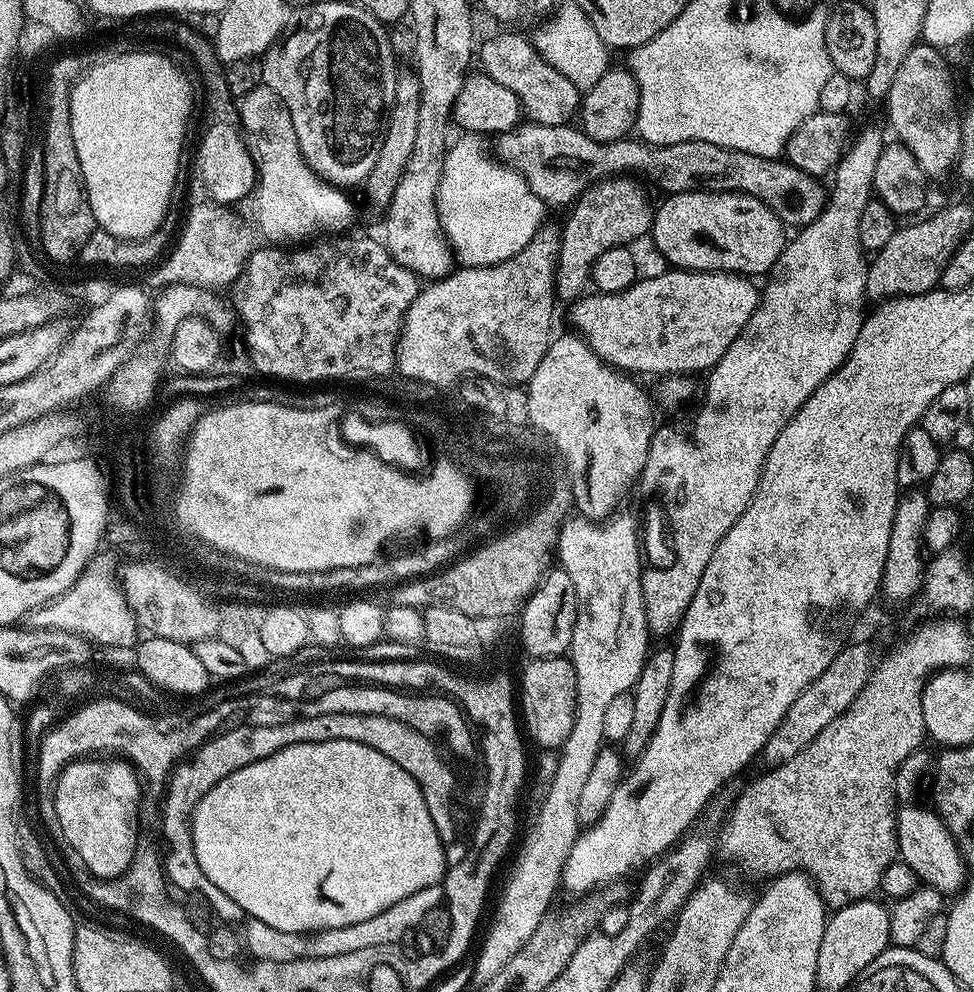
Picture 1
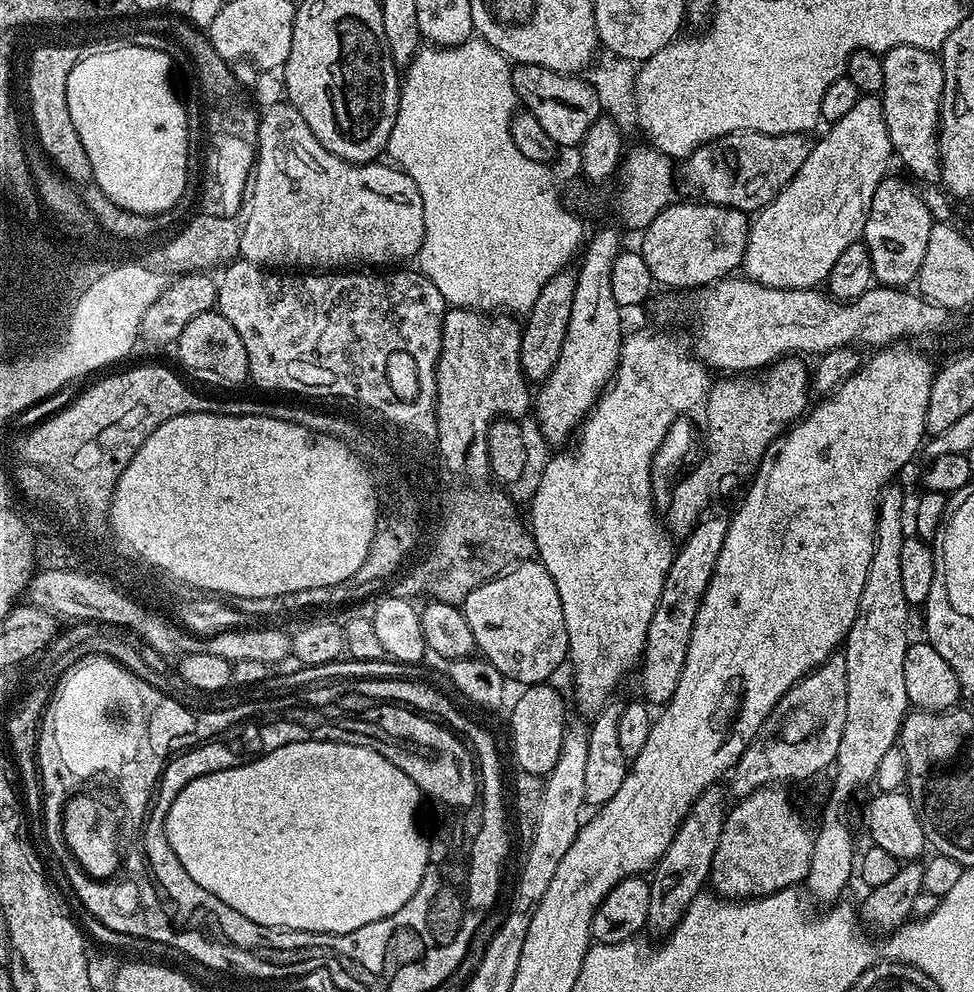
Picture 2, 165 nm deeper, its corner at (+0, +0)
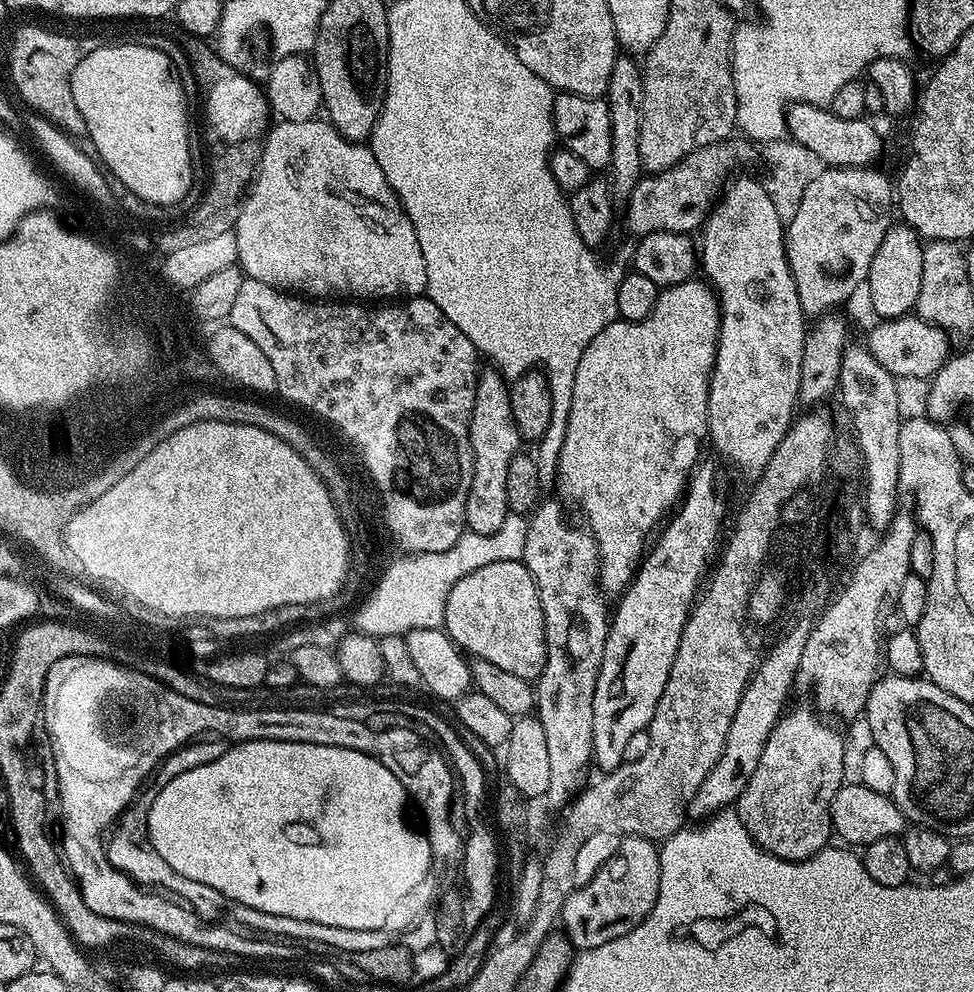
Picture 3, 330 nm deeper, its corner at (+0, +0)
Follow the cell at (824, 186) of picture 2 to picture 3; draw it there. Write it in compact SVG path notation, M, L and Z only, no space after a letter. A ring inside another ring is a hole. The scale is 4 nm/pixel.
M693 278L681 284L671 284L669 288L663 289L660 297L654 302L654 310L650 310L646 318L641 320L618 318L613 324L606 326L606 330L602 330L602 334L595 336L594 342L586 346L582 354L582 362L578 362L578 370L574 374L574 398L570 402L570 418L566 426L566 442L562 442L560 460L556 464L555 483L560 484L559 499L569 505L577 504L581 514L588 519L587 531L591 532L596 539L600 551L600 586L605 593L623 593L624 589L632 583L632 579L636 576L636 569L646 555L646 545L650 537L657 531L661 521L679 505L684 490L688 487L689 476L701 463L700 447L706 444L708 434L708 387L712 377L712 367L716 361L716 343L719 333L720 301L716 299L715 291L703 279Z

